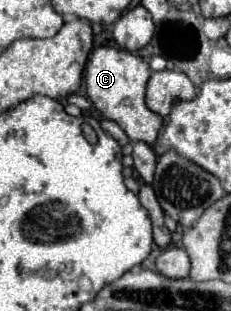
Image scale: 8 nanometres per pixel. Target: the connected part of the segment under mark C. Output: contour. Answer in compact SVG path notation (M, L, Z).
M95 47L84 67L86 96L92 105L106 117L120 125L126 131L132 143L142 141L150 147L156 145L156 139L164 127L164 119L150 111L146 105L146 85L150 79L150 67L142 63L134 53L118 51L114 47Z

